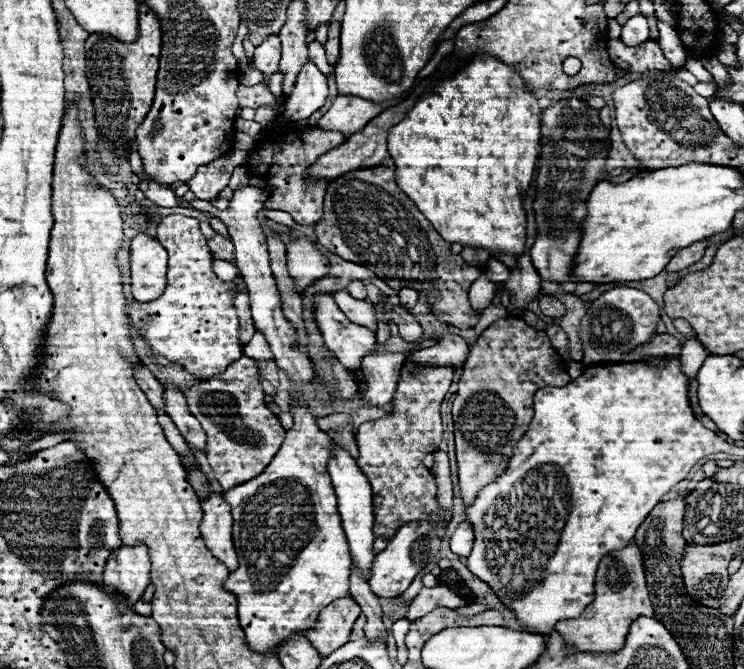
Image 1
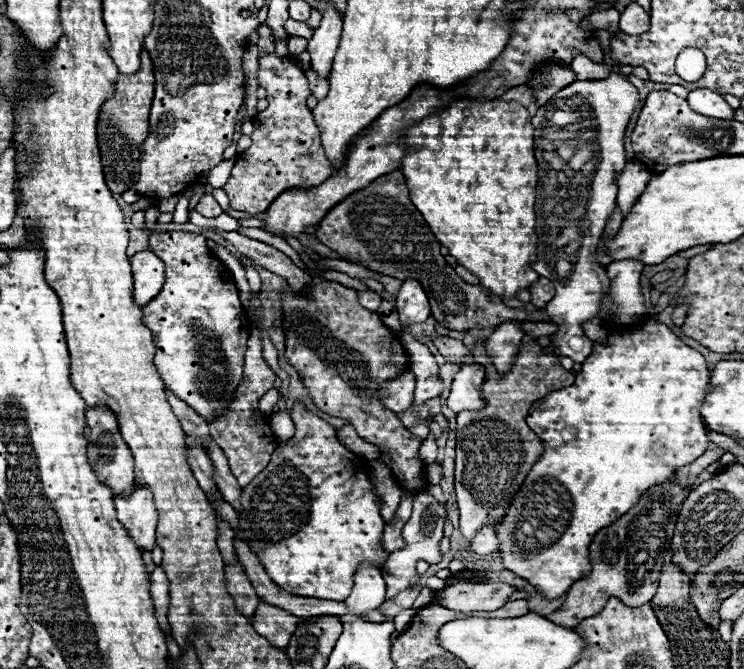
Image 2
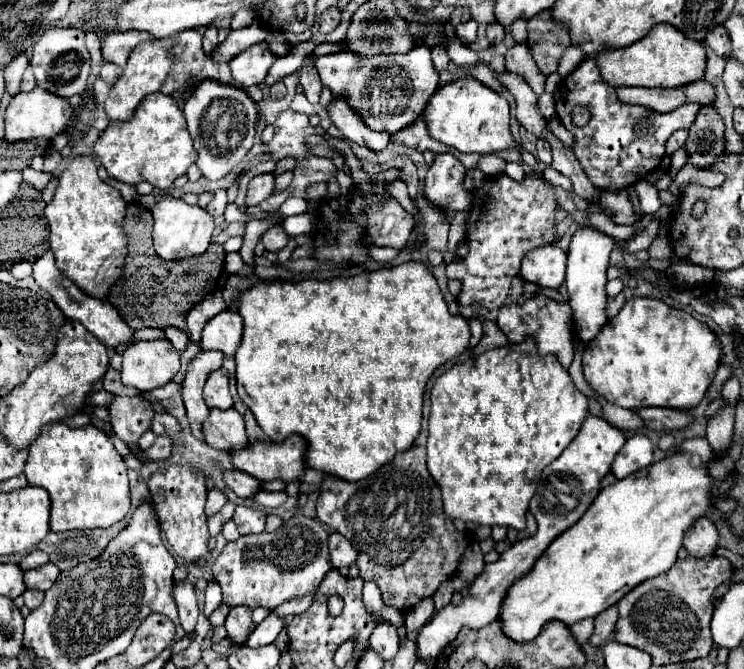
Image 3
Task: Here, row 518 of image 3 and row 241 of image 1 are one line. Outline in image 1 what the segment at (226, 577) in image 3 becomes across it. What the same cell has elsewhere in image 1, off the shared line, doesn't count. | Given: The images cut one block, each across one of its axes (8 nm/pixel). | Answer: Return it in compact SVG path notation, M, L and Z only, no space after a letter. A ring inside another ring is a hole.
M290 234L290 244L286 246L286 268L294 280L298 294L304 294L308 286L316 280L328 276L330 260L318 250L318 246L304 234Z

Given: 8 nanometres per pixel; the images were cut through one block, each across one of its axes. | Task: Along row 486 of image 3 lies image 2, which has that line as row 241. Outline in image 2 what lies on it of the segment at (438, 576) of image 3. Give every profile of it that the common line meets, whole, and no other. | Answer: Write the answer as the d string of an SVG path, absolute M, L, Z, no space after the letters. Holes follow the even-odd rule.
M400 170L374 180L366 188L360 188L338 202L320 222L316 236L322 244L352 264L360 264L402 282L418 280L430 298L432 316L448 330L464 332L472 328L496 328L506 320L548 322L548 316L542 310L528 314L522 308L504 306L500 298L490 296L486 288L464 282L456 270L446 264L444 256L440 254L440 242L408 198Z

